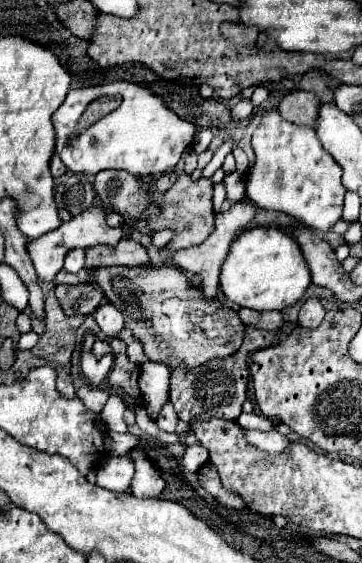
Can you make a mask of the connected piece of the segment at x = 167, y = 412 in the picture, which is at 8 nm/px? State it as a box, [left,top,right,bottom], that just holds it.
[157,400,177,432]

